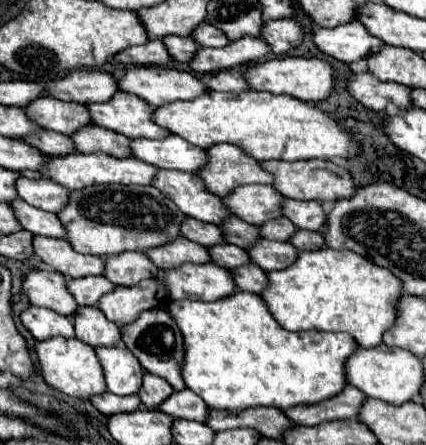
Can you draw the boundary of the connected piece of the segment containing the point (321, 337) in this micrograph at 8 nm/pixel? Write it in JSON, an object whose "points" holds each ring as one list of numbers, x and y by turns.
{"points":[[237,291,231,297,205,303,205,301,171,301,167,311,177,321,185,339,185,363,183,379,185,385,197,393,211,409,251,409,251,407,277,407,287,411,297,405,315,405,337,397,347,387,345,361,357,343,349,333,325,333,325,331,301,331,293,333,283,329,265,301,257,293]]}

